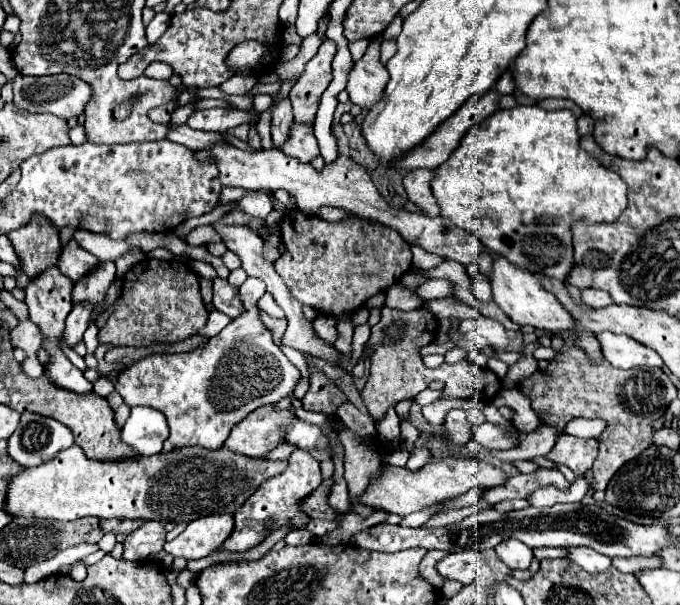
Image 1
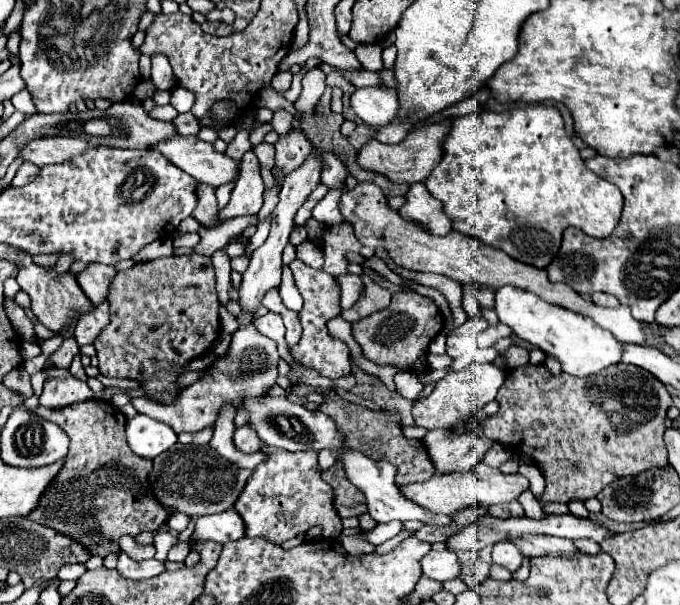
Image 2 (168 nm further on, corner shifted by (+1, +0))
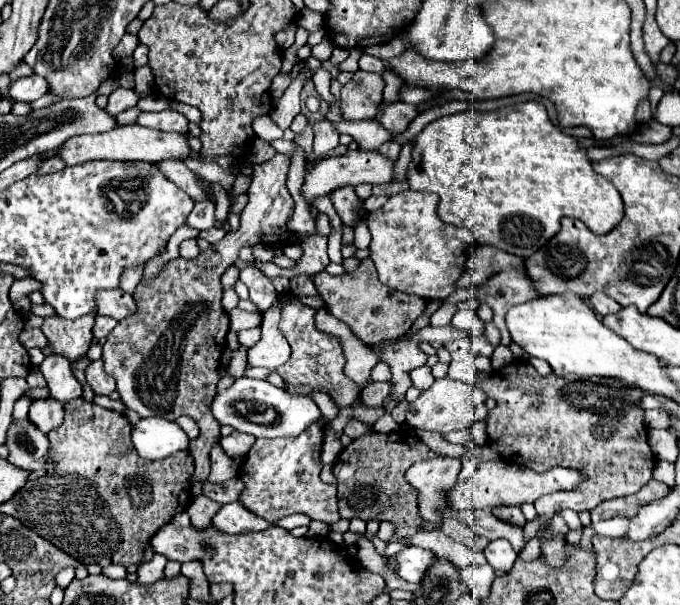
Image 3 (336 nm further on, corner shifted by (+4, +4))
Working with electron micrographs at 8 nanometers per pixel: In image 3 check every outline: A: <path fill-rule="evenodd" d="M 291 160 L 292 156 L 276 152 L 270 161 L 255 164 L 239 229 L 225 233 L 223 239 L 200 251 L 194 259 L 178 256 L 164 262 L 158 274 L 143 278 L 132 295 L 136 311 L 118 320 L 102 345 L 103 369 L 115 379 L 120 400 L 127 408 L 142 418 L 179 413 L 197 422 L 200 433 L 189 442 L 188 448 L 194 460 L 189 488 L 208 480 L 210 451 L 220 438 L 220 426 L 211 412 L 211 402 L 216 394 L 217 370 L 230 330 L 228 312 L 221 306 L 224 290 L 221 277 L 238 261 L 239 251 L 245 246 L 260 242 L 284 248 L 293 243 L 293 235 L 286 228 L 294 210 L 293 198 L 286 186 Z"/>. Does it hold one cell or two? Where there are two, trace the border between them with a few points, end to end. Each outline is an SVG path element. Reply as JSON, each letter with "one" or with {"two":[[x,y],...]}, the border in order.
{"A":"one"}

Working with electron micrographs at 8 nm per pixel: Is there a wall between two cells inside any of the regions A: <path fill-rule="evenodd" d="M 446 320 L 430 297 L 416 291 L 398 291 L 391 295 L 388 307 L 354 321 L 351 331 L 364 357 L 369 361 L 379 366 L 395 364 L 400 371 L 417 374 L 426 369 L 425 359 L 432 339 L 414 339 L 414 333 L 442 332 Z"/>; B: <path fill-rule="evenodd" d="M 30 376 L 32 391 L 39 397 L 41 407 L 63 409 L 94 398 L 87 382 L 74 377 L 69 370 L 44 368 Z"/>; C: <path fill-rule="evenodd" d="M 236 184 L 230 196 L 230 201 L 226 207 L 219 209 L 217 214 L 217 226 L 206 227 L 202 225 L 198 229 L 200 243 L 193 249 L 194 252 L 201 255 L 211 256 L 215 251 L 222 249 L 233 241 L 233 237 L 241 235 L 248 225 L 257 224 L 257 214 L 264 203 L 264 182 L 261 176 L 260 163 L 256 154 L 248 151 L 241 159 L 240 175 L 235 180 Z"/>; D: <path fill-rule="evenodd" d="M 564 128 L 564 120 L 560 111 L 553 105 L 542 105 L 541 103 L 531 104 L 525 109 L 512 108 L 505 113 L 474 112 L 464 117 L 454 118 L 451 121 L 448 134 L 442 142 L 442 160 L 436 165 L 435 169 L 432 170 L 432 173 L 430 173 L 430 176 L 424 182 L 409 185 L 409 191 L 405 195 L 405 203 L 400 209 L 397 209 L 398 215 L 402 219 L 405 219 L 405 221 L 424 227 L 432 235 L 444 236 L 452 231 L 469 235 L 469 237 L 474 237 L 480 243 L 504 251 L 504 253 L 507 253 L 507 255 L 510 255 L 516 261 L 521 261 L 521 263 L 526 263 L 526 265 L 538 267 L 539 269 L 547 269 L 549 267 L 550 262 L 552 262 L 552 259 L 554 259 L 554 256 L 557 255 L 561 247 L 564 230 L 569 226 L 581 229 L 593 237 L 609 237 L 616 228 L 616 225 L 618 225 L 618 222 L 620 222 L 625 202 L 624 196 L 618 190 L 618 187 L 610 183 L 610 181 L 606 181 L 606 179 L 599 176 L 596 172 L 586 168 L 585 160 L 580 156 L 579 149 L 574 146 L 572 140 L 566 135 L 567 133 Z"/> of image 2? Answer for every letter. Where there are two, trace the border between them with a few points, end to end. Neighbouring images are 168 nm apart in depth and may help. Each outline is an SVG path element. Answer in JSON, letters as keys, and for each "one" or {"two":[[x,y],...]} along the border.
{"A":"one","B":{"two":[[46,368],[49,376],[44,381],[39,396]]},"C":{"two":[[256,216],[238,215],[217,224]]},"D":{"two":[[424,182],[425,188],[442,204],[445,214],[452,223],[453,230]]}}

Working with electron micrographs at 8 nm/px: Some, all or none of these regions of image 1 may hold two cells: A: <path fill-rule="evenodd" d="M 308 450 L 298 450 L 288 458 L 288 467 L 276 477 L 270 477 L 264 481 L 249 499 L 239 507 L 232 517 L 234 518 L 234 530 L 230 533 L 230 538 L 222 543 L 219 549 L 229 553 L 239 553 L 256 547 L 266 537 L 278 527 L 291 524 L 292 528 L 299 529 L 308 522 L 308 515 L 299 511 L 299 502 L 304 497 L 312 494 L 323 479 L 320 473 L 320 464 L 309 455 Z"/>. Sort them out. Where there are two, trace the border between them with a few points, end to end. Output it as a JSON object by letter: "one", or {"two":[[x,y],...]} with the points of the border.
{"A":"one"}

